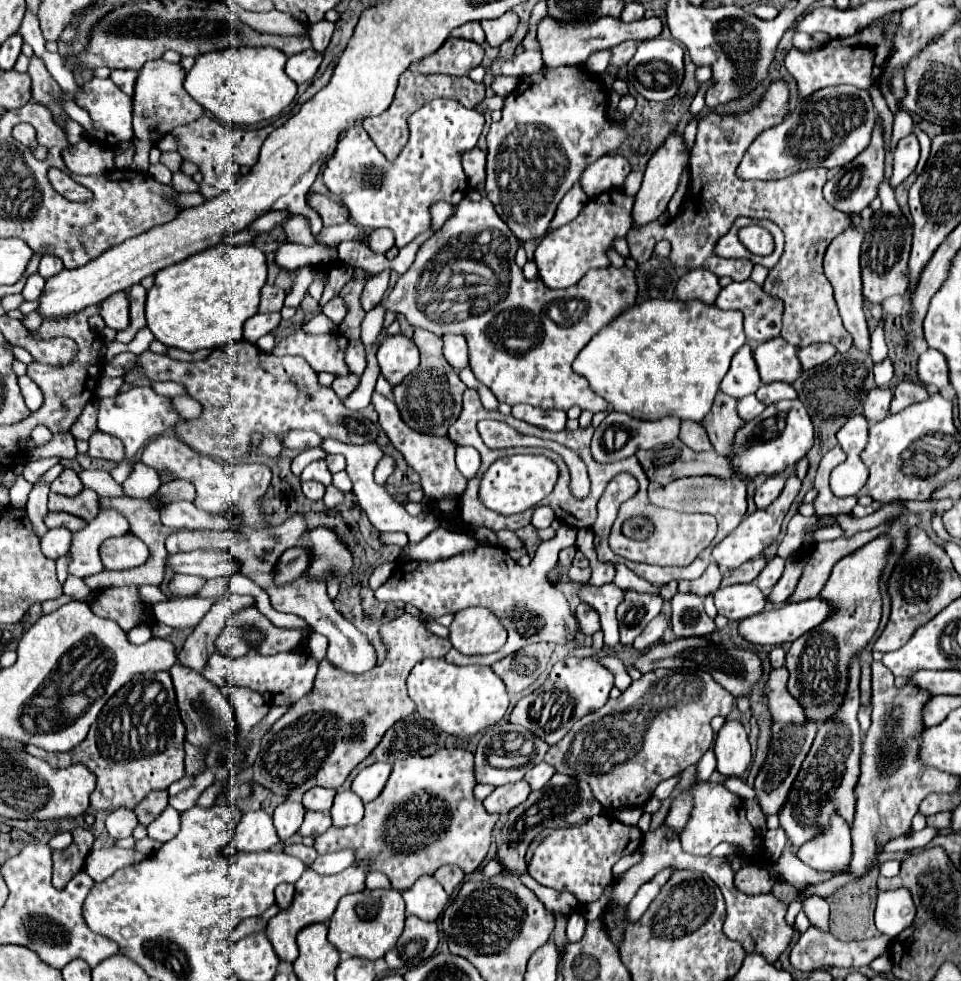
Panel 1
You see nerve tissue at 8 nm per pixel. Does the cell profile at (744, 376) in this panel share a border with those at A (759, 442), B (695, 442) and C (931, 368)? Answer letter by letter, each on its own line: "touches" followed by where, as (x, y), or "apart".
A: apart
B: apart
C: apart

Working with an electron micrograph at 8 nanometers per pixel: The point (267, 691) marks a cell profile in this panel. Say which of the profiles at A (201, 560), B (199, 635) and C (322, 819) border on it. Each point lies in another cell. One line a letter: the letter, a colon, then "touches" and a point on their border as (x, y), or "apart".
A: apart
B: touches (207, 660)
C: apart

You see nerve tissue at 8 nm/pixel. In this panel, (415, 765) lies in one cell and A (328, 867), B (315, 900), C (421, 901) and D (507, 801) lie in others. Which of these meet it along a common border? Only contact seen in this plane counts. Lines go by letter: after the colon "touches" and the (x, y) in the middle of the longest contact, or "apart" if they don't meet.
A: touches (341, 850)
B: touches (365, 861)
C: touches (415, 880)
D: touches (490, 812)

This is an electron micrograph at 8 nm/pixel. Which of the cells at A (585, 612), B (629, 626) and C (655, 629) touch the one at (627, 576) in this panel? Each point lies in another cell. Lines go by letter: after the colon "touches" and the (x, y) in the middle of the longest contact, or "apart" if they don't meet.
A: apart
B: touches (642, 593)
C: apart

